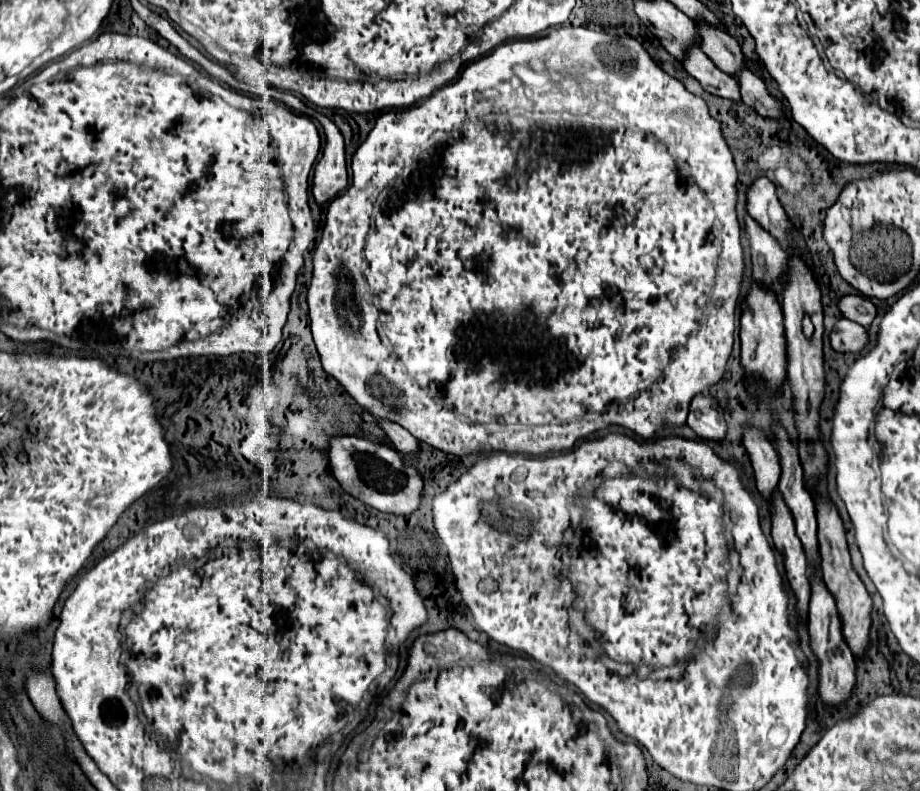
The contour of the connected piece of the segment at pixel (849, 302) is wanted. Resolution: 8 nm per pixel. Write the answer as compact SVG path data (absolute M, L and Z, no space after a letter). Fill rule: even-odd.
M843 296L843 298L839 298L837 308L839 308L839 312L841 312L843 318L853 320L853 322L865 326L865 328L875 318L875 306L865 296Z

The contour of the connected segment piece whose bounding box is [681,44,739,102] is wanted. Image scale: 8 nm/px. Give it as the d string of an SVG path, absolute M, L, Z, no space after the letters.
M691 44L687 52L683 52L681 64L693 78L699 80L705 92L739 102L739 90L735 88L735 80L731 80L729 74L715 68L715 64L701 52L701 48L695 48L695 44Z

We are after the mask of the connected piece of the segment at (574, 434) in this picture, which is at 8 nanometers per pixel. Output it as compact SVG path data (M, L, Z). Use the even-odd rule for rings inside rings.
M557 28L545 38L525 38L525 40L513 40L507 44L501 44L491 54L467 64L463 72L451 80L449 84L437 88L429 98L421 100L419 104L411 108L391 110L385 112L375 128L369 132L367 140L357 148L351 160L353 180L349 190L343 192L343 196L337 196L329 208L327 208L327 220L323 226L321 242L317 244L313 252L313 278L311 286L307 290L307 304L309 304L309 318L311 318L311 330L313 340L317 344L317 352L321 356L323 370L331 374L335 380L343 384L343 388L361 404L367 412L373 416L383 416L389 420L395 420L403 428L411 432L419 442L425 442L437 450L443 450L447 454L475 454L475 452L525 452L525 454L545 454L549 450L569 450L579 438L585 438L597 430L603 430L611 424L625 426L633 432L637 432L643 438L651 438L663 424L683 424L689 412L689 402L695 394L705 392L711 384L719 382L719 378L725 372L725 364L729 360L731 348L733 348L733 330L735 330L735 306L739 298L739 284L743 276L743 250L739 244L739 222L735 214L735 182L737 182L737 170L733 164L733 156L721 136L721 128L717 120L709 116L707 104L693 96L683 88L681 82L677 82L673 76L665 74L645 52L645 48L631 36L613 36L607 32L595 32L589 28ZM611 122L615 128L631 128L631 130L603 130L609 128ZM629 402L629 408L607 408L611 404L623 404Z

